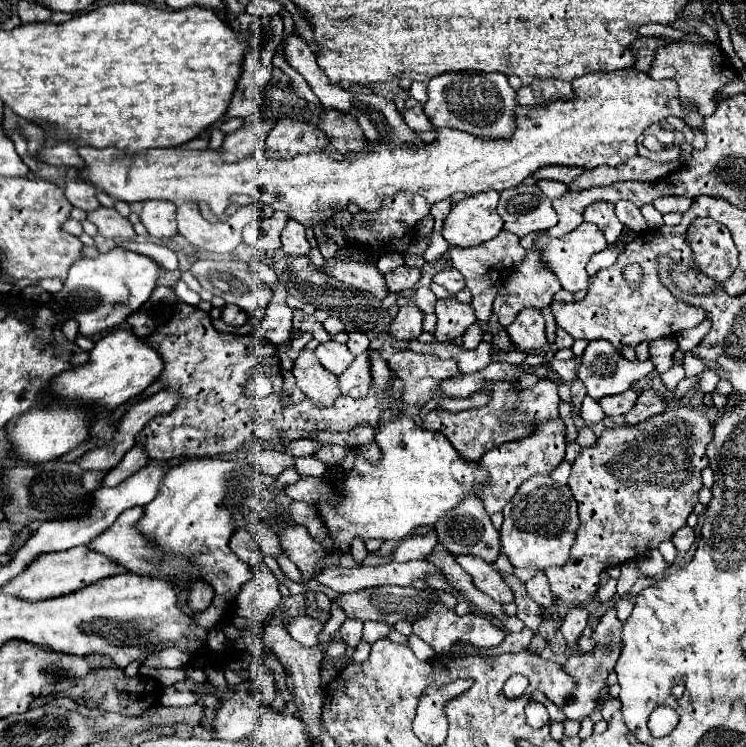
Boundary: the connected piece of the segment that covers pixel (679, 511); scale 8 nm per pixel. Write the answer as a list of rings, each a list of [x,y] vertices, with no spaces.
[[[674,405],[660,415],[652,415],[636,425],[622,425],[616,429],[606,429],[594,447],[584,447],[576,461],[572,463],[570,489],[578,503],[580,529],[570,551],[570,565],[562,569],[546,569],[552,593],[568,605],[582,605],[594,601],[594,593],[600,587],[600,573],[614,565],[624,565],[626,561],[640,559],[646,551],[658,549],[662,541],[670,541],[672,535],[686,525],[688,515],[698,503],[698,493],[702,489],[702,471],[708,467],[706,447],[712,441],[712,423],[708,421],[704,409]]]

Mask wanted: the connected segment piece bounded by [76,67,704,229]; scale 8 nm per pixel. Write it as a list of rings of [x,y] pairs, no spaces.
[[[620,69],[610,73],[586,73],[582,77],[572,79],[572,97],[554,99],[542,107],[522,107],[516,105],[516,129],[510,139],[484,139],[472,133],[462,133],[458,129],[438,129],[438,137],[432,143],[424,145],[400,145],[394,147],[390,141],[378,141],[368,153],[346,153],[342,161],[330,157],[328,151],[314,151],[306,155],[294,155],[292,159],[276,159],[276,157],[258,157],[248,155],[240,161],[226,163],[222,161],[220,149],[146,149],[136,155],[120,155],[112,147],[94,149],[90,145],[78,147],[78,155],[84,159],[84,167],[76,169],[78,177],[86,183],[94,185],[98,191],[108,193],[112,199],[142,203],[148,199],[164,199],[172,203],[194,201],[206,203],[210,211],[220,217],[230,205],[234,195],[246,195],[258,205],[268,205],[272,211],[284,211],[288,219],[302,223],[308,229],[324,227],[332,213],[338,213],[348,207],[348,203],[356,203],[362,211],[378,211],[382,207],[384,197],[392,197],[400,191],[422,195],[428,205],[448,199],[452,193],[462,191],[466,195],[474,195],[480,191],[496,189],[512,189],[530,177],[540,167],[548,165],[578,165],[584,169],[594,169],[598,165],[618,165],[636,153],[636,139],[644,133],[644,129],[652,123],[660,123],[670,115],[676,115],[686,121],[688,127],[700,131],[704,125],[704,117],[696,107],[684,107],[678,95],[678,83],[674,79],[652,79],[648,73],[638,69]]]

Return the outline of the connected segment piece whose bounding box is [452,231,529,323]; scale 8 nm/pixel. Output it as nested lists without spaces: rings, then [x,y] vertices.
[[[508,231],[498,233],[498,237],[486,241],[486,245],[478,245],[474,249],[452,249],[454,267],[460,273],[464,273],[466,285],[472,293],[472,307],[474,307],[476,319],[480,323],[488,321],[492,303],[494,303],[500,287],[503,287],[505,281],[508,281],[514,269],[518,269],[518,263],[522,263],[524,253],[528,253],[528,251],[520,245],[520,239],[514,233],[508,233]]]

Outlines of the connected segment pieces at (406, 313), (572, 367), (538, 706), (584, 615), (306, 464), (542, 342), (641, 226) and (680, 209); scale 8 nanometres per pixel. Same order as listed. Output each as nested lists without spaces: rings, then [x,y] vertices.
[[[406,305],[392,319],[388,331],[402,341],[418,339],[418,335],[422,333],[422,319],[424,319],[424,313],[416,305]]]
[[[554,359],[552,361],[552,369],[560,375],[560,379],[562,381],[574,381],[576,379],[576,359],[566,359],[566,361],[558,361],[558,359]]]
[[[530,701],[526,705],[526,719],[532,727],[542,727],[549,723],[549,714],[546,711],[546,705],[544,703],[538,703],[538,701]]]
[[[572,607],[572,609],[568,609],[568,613],[566,613],[564,621],[562,621],[564,639],[572,647],[574,653],[580,653],[578,651],[578,637],[584,631],[586,623],[588,623],[588,609],[586,607]]]
[[[298,457],[296,459],[296,469],[300,475],[323,477],[327,471],[327,466],[314,457]]]
[[[526,307],[518,313],[516,321],[506,327],[512,343],[520,351],[540,351],[546,347],[546,319],[540,309]]]
[[[618,201],[616,203],[616,215],[626,225],[626,229],[630,229],[634,233],[642,233],[642,231],[648,229],[646,219],[642,217],[640,209],[630,201]]]
[[[668,195],[668,197],[658,197],[654,201],[654,207],[660,211],[660,213],[670,213],[670,211],[676,211],[676,213],[686,213],[692,205],[692,199],[688,197],[678,197],[678,195]]]

